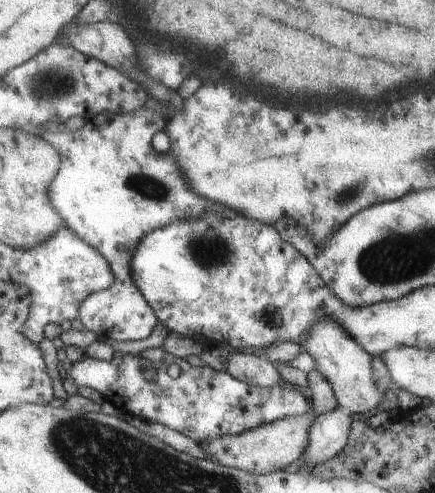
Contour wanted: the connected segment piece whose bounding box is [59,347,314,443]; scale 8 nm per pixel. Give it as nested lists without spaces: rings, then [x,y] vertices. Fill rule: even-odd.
[[[162,347],[145,349],[137,356],[116,352],[111,361],[97,360],[85,354],[77,362],[60,362],[59,370],[62,379],[72,378],[80,386],[98,390],[120,411],[133,413],[148,422],[162,423],[182,432],[196,443],[245,433],[286,416],[300,416],[314,406],[310,394],[302,394],[302,390],[290,390],[289,384],[250,386],[228,372],[215,370],[207,364],[194,367],[186,359],[168,354]],[[150,362],[156,370],[156,380],[152,382],[144,378],[144,366]],[[170,364],[180,366],[178,378],[172,378],[168,374]]]

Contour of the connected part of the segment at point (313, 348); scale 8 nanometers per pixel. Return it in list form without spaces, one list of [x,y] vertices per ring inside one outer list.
[[[322,318],[310,330],[310,338],[302,342],[301,350],[314,358],[315,370],[324,374],[324,378],[332,384],[338,405],[345,411],[364,414],[378,407],[378,402],[382,400],[382,389],[377,386],[373,374],[374,356],[366,351],[349,331],[342,328],[342,323],[336,322],[334,318]]]

